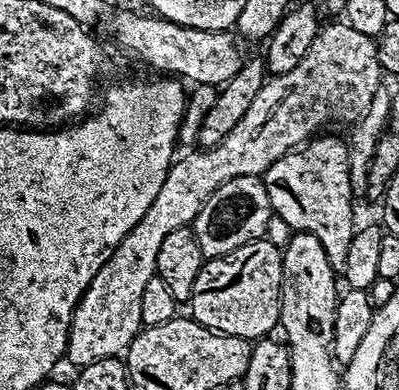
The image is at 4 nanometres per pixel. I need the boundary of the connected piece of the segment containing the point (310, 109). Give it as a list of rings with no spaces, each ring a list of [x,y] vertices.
[[[344,22],[329,24],[326,28],[324,25],[318,31],[315,42],[311,42],[311,50],[307,50],[299,66],[287,70],[282,76],[266,79],[259,94],[255,94],[251,106],[247,106],[247,114],[239,118],[239,126],[235,126],[235,130],[231,130],[223,142],[213,148],[196,150],[182,160],[181,157],[174,159],[169,165],[163,186],[159,186],[159,194],[155,194],[155,202],[151,202],[147,214],[143,214],[137,225],[104,257],[101,269],[93,275],[87,290],[75,306],[69,323],[67,360],[76,366],[84,366],[108,356],[120,357],[143,327],[139,305],[143,303],[143,289],[147,287],[147,282],[151,282],[151,278],[157,275],[159,246],[163,246],[163,238],[167,238],[171,230],[192,225],[209,195],[223,182],[240,176],[261,176],[279,158],[302,147],[310,137],[324,129],[321,128],[324,124],[329,124],[332,120],[338,120],[346,126],[358,121],[370,106],[375,90],[382,84],[383,73],[377,61],[376,39],[367,34],[359,34],[359,30]]]

